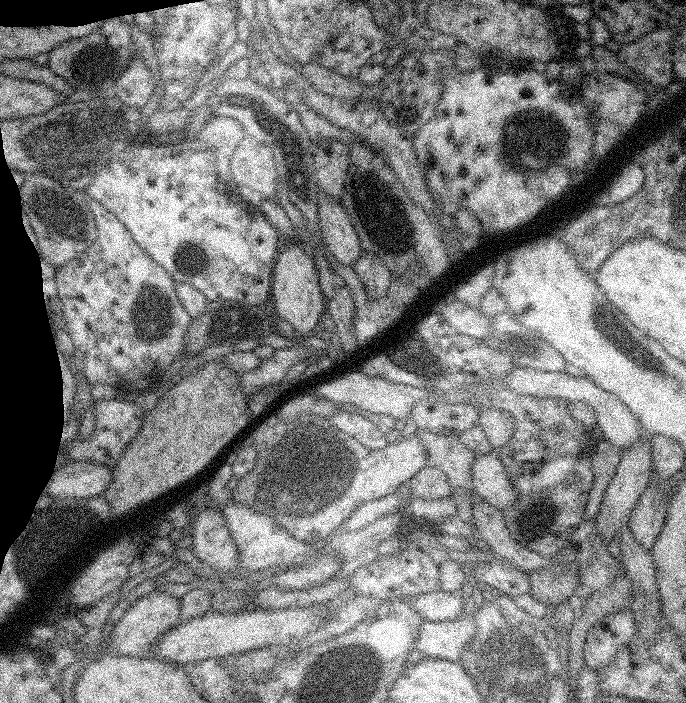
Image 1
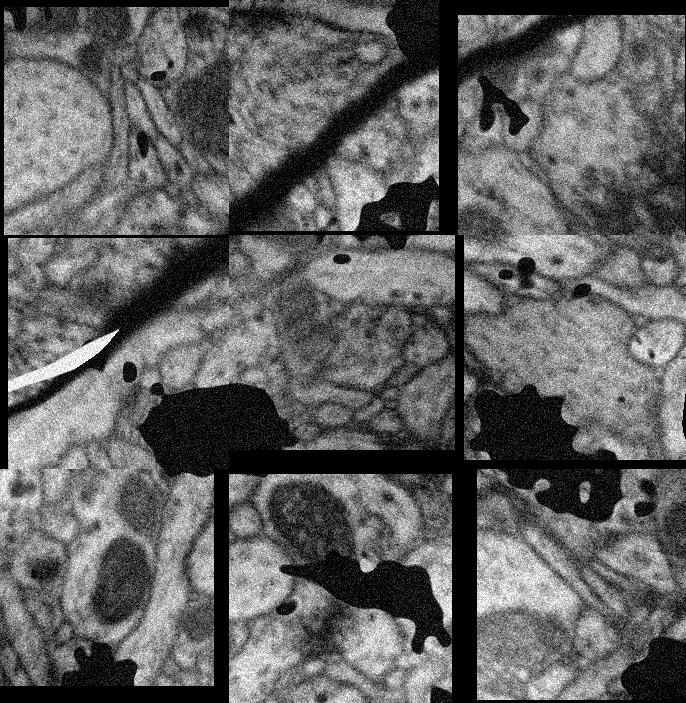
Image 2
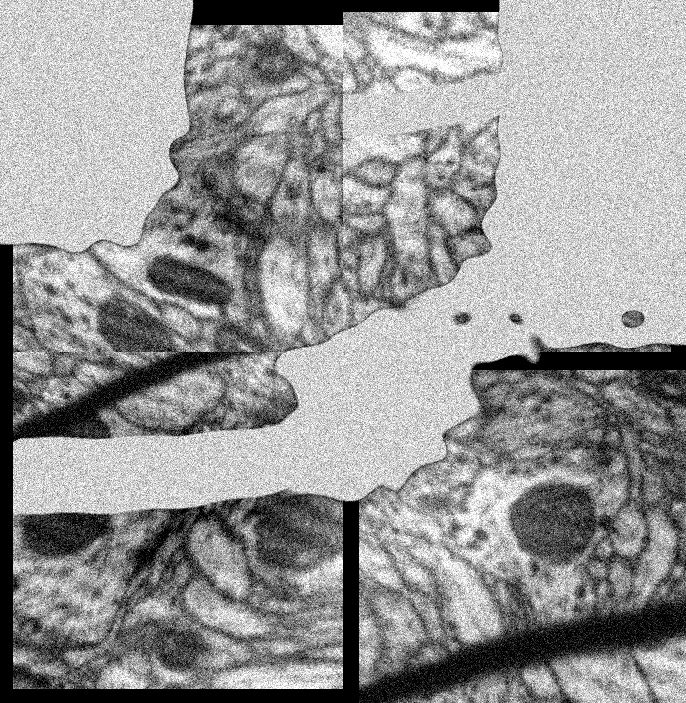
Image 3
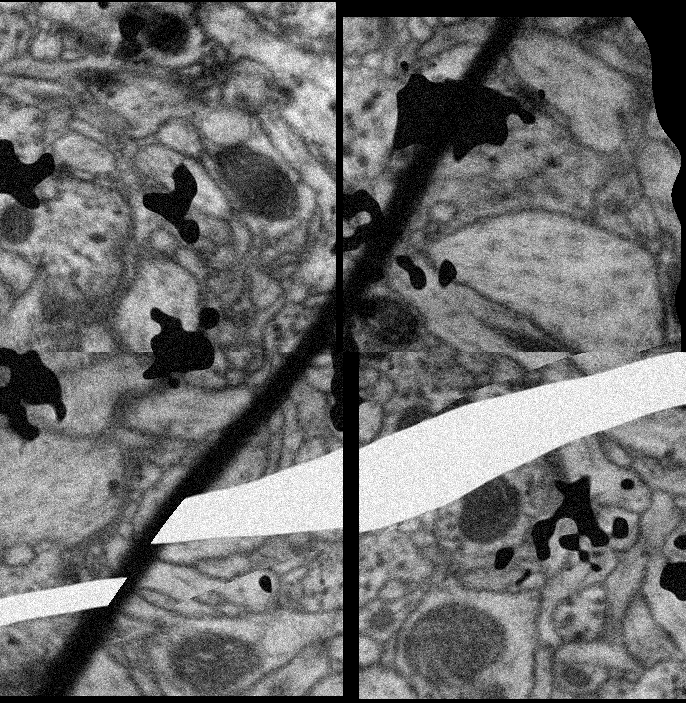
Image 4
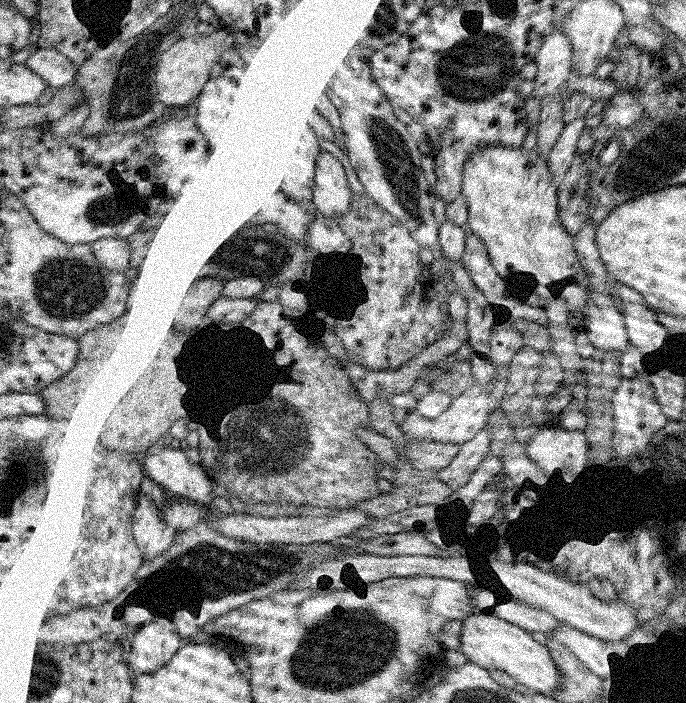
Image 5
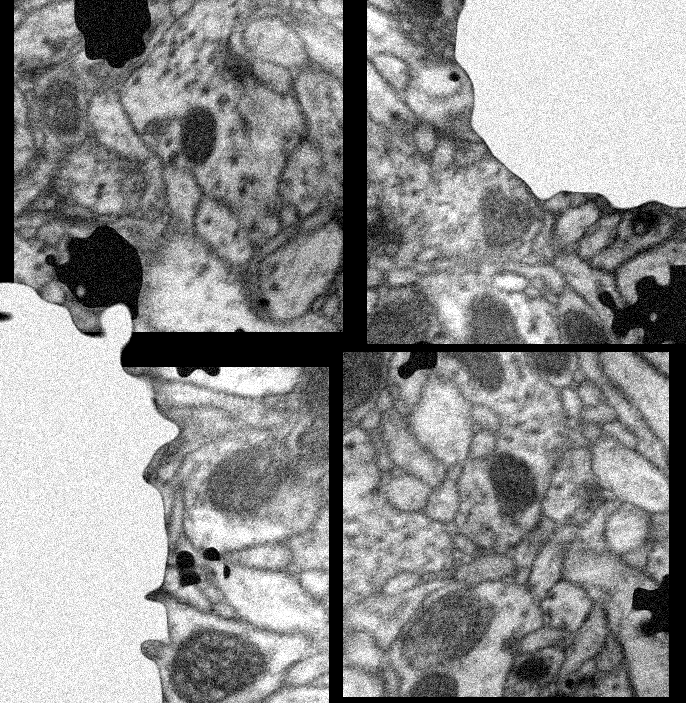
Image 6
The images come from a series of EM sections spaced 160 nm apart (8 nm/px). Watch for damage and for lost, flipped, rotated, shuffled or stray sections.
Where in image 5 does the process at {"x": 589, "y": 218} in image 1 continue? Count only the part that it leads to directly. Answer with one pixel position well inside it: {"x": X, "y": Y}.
{"x": 665, "y": 146}

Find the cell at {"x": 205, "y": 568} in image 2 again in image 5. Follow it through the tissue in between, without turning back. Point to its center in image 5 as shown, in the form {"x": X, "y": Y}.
{"x": 490, "y": 642}

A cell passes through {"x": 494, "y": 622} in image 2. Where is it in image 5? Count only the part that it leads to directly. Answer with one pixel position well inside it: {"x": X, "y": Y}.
{"x": 198, "y": 690}

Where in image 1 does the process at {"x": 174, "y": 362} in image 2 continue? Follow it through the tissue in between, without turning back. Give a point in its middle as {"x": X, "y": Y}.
{"x": 432, "y": 483}

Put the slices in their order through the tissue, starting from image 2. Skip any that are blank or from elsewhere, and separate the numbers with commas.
2, 6, 4, 1, 3, 5

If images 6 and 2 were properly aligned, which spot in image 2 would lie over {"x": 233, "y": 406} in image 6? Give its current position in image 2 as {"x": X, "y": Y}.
{"x": 373, "y": 260}

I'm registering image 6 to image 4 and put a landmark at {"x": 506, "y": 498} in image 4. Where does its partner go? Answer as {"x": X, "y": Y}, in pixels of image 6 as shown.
{"x": 531, "y": 484}

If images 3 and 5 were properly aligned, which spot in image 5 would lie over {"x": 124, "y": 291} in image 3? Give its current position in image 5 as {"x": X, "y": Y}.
{"x": 51, "y": 238}

